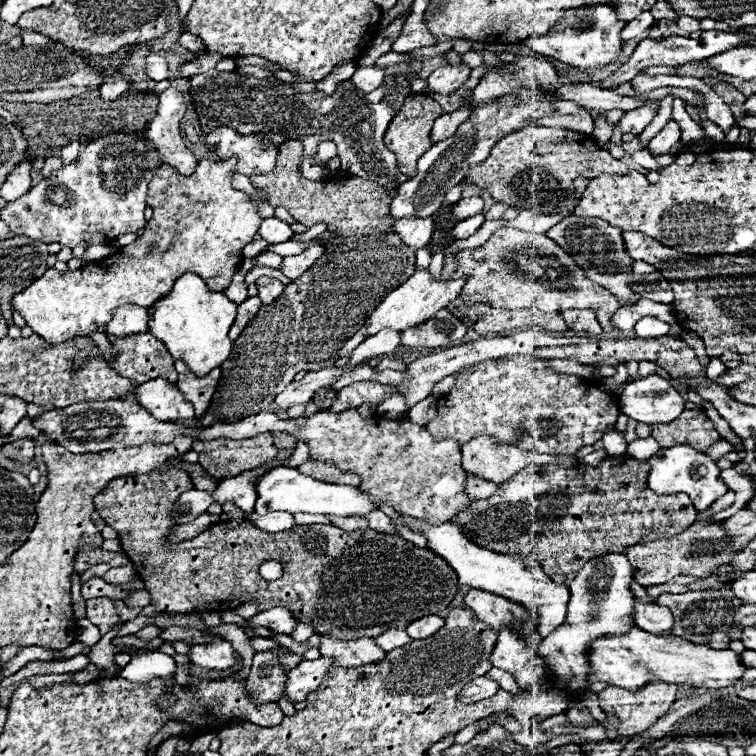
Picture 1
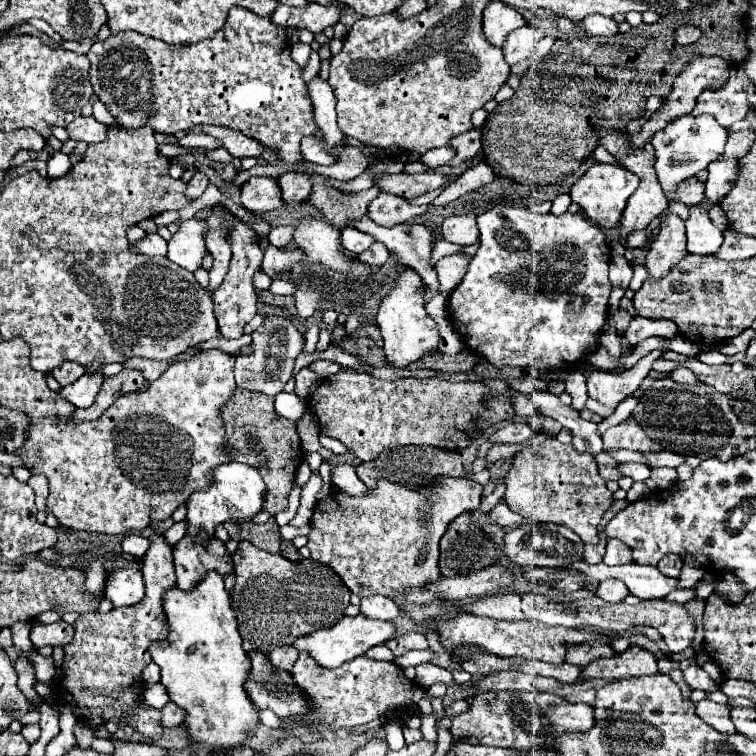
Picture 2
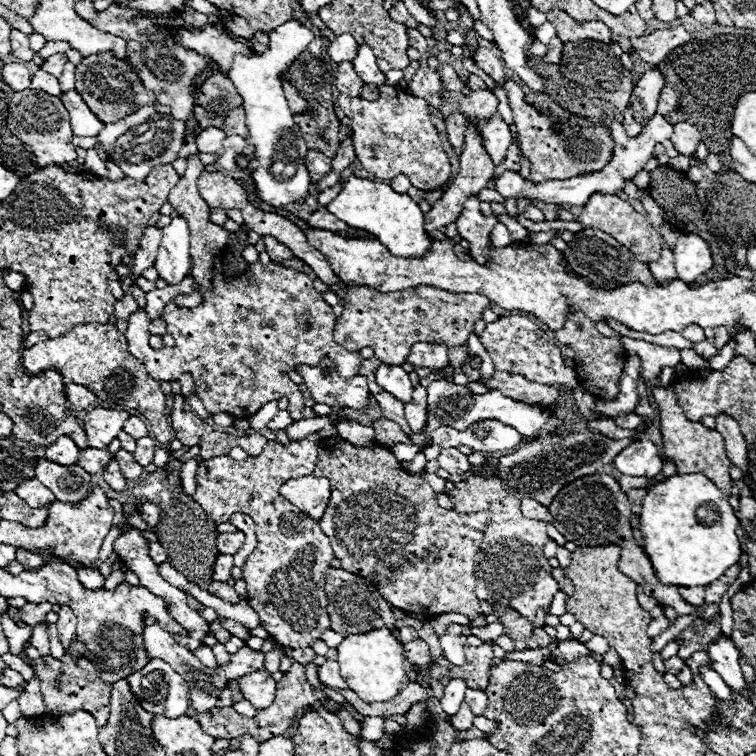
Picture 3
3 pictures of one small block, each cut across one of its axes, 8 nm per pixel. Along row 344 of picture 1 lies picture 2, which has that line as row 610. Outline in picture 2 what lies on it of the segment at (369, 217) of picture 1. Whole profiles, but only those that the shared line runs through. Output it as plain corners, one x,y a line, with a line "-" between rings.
240,542
232,560
236,574
234,592
230,594
232,610
238,618
240,636
250,640
258,652
268,656
276,646
290,646
300,634
330,628
344,618
344,610
350,604
350,592
328,566
312,560
302,560
300,564
290,562
280,554
258,550
250,542

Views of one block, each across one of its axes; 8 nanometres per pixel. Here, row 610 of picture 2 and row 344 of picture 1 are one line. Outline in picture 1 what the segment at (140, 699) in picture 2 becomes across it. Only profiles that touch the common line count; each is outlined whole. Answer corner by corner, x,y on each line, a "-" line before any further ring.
144,332
144,334
132,334
132,336
126,336
126,338
114,338
114,336
108,336
108,342
110,342
110,348
112,348
112,360
106,358
102,352
102,360
112,368
116,370
116,374
128,378
134,386
140,386
148,380
154,380
154,378
164,378
168,380
170,384
176,384
176,370
174,370
174,358
170,356
170,352
166,350
166,346
154,338
150,332

